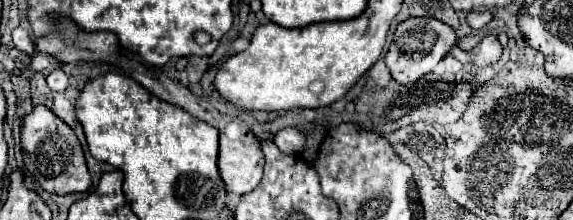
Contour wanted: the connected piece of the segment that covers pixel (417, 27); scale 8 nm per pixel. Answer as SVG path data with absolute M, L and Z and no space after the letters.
M409 16L405 22L401 22L393 34L393 42L385 54L385 64L391 70L393 80L399 84L413 84L421 76L429 74L449 52L453 46L457 46L459 38L455 30L437 18L429 16Z

